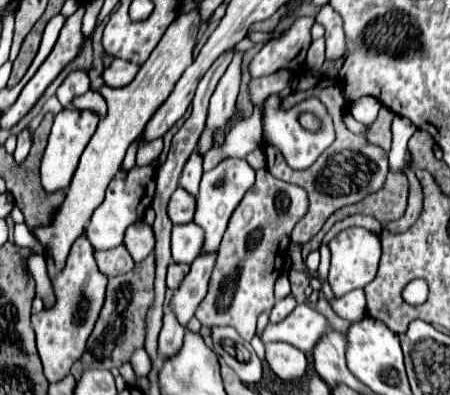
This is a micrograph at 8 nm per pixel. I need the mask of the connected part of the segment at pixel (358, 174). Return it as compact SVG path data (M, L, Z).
M332 85L328 89L318 89L318 87L312 87L308 91L300 91L300 93L290 93L282 103L280 103L280 109L290 109L294 107L296 103L308 99L308 97L316 97L322 101L322 105L326 105L334 125L336 125L336 141L316 159L316 165L310 165L308 169L304 171L294 171L288 167L288 163L284 161L284 157L280 157L280 151L274 147L274 145L268 145L266 137L262 137L262 149L266 153L266 167L268 171L276 177L276 179L282 179L282 181L288 181L288 183L294 183L294 185L300 185L306 193L308 193L308 201L310 201L310 207L308 207L308 213L296 223L294 231L292 231L292 241L294 243L306 243L310 241L320 229L322 225L326 223L326 219L340 207L344 205L352 205L352 203L358 203L362 201L368 193L374 193L378 191L382 185L384 185L384 179L386 179L386 173L388 173L388 155L384 153L382 147L376 147L376 145L370 145L362 135L354 135L350 133L344 123L342 123L342 111L348 107L348 101L344 99L344 89L342 85Z

